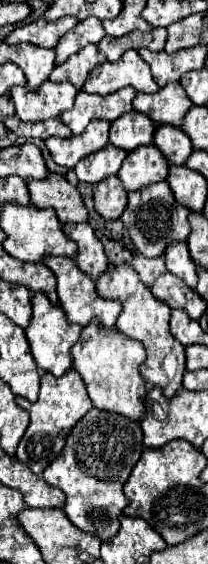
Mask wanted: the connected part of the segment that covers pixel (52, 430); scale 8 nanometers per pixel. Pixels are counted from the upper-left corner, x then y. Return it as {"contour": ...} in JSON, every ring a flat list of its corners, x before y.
{"contour":[[74,369,68,371,66,375,62,375,60,379,44,373,42,381,40,381,38,401,28,403,26,399,16,397,16,405,30,413,30,425,18,443,16,459,20,459,24,465,28,465,36,475,42,475,44,467,48,467,48,463,52,463,52,459,56,459,56,455,60,455,60,451,64,449,64,439,68,437,68,431,72,431,72,427,94,407,86,393,84,381,80,379,80,375]]}

